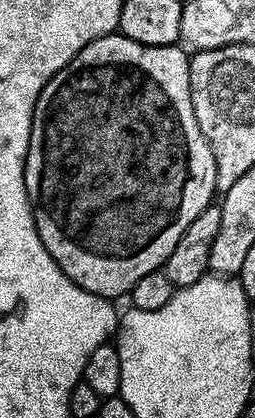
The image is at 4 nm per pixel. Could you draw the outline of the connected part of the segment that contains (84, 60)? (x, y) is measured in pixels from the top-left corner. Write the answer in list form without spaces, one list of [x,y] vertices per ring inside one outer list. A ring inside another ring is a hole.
[[[120,31],[109,33],[88,43],[88,47],[80,50],[59,73],[52,75],[36,99],[26,152],[26,194],[34,208],[36,231],[60,271],[92,295],[107,299],[125,298],[142,276],[165,266],[168,255],[172,255],[172,247],[176,247],[176,243],[180,243],[180,235],[188,231],[188,223],[192,223],[192,219],[196,219],[196,215],[215,200],[216,159],[212,155],[212,147],[208,147],[208,139],[204,139],[204,131],[200,131],[200,123],[196,123],[190,94],[190,63],[187,54],[182,54],[178,48],[177,44],[136,43],[136,39],[128,39]]]

